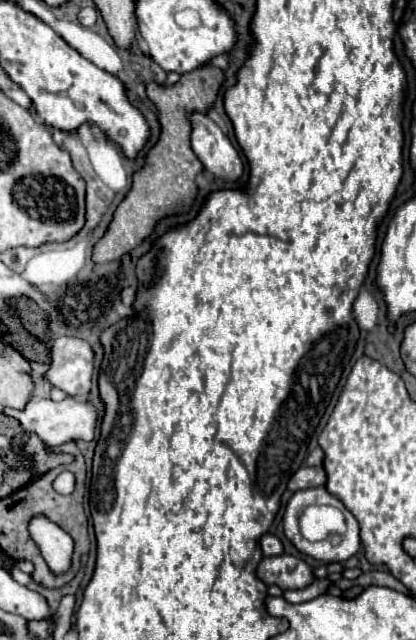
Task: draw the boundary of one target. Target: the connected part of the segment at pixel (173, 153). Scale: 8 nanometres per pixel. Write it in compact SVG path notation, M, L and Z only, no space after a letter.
M204 66L200 70L192 70L188 74L182 74L180 82L174 86L146 86L148 98L156 104L160 110L160 124L162 134L158 144L150 150L146 166L134 174L132 190L122 200L118 210L114 212L114 218L110 222L110 228L106 236L94 246L94 258L96 262L112 262L118 260L122 254L128 254L136 246L148 238L156 224L166 218L168 214L178 214L188 210L198 194L196 176L204 170L202 162L196 158L190 146L190 114L202 112L206 114L212 104L216 102L218 90L224 82L224 72L216 66Z

